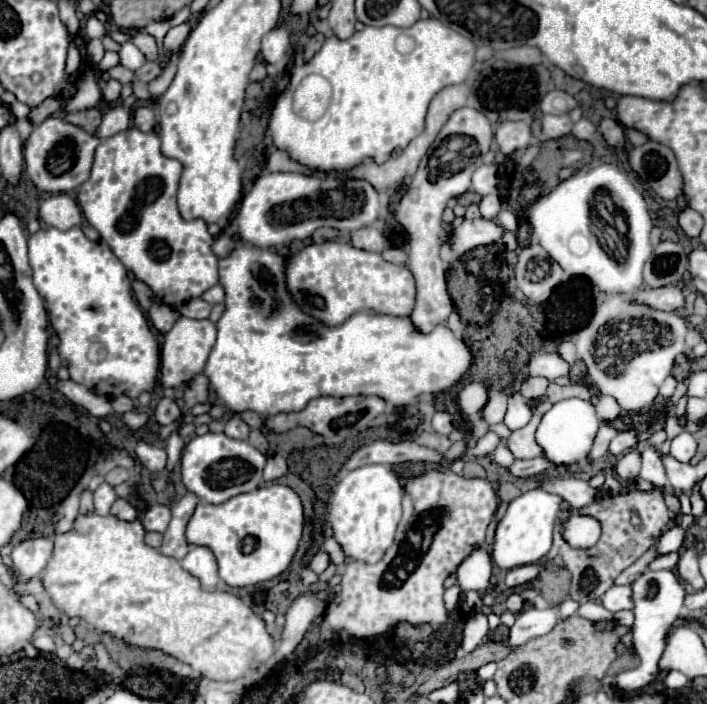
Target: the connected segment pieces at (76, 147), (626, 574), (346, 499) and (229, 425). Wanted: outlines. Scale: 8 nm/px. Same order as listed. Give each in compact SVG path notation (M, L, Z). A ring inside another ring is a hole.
M59 115L47 117L33 129L29 139L25 141L25 171L37 189L45 193L69 193L77 189L85 179L89 179L97 145L99 139L83 131L81 127L65 123Z
M653 545L641 559L637 559L637 563L633 563L631 567L627 567L627 569L615 579L615 585L631 585L635 579L641 577L641 573L647 569L647 565L649 565L657 555L659 555L659 553L657 553L657 549L655 549L655 545Z
M365 465L357 471L343 475L327 503L327 523L333 529L333 537L341 545L345 557L377 563L385 551L393 545L393 537L401 519L403 489L391 467Z
M233 415L227 423L225 423L225 435L233 437L233 439L247 439L249 437L249 427L243 423L243 419L239 415Z

